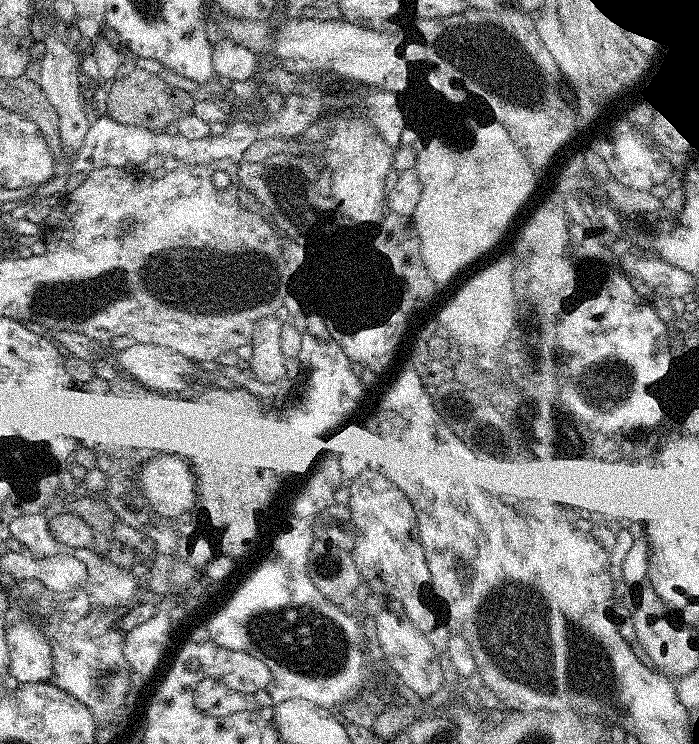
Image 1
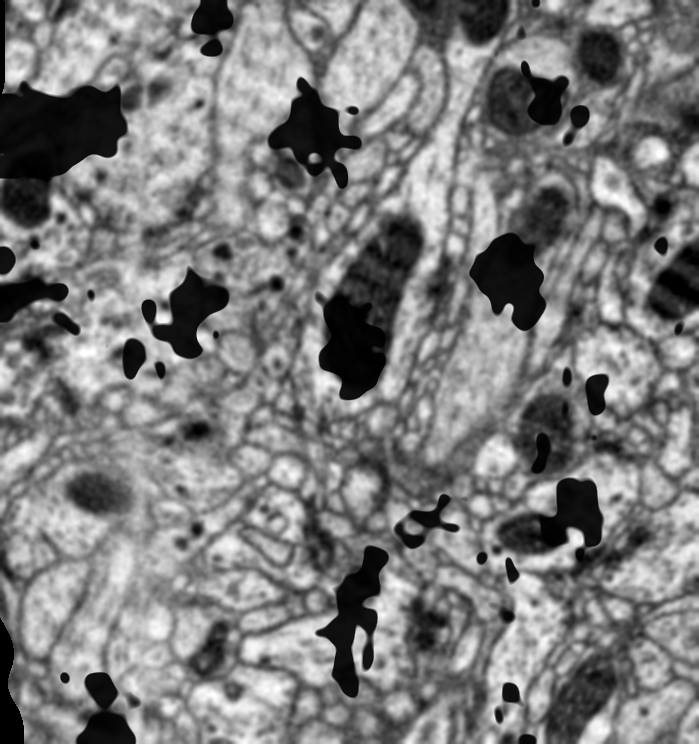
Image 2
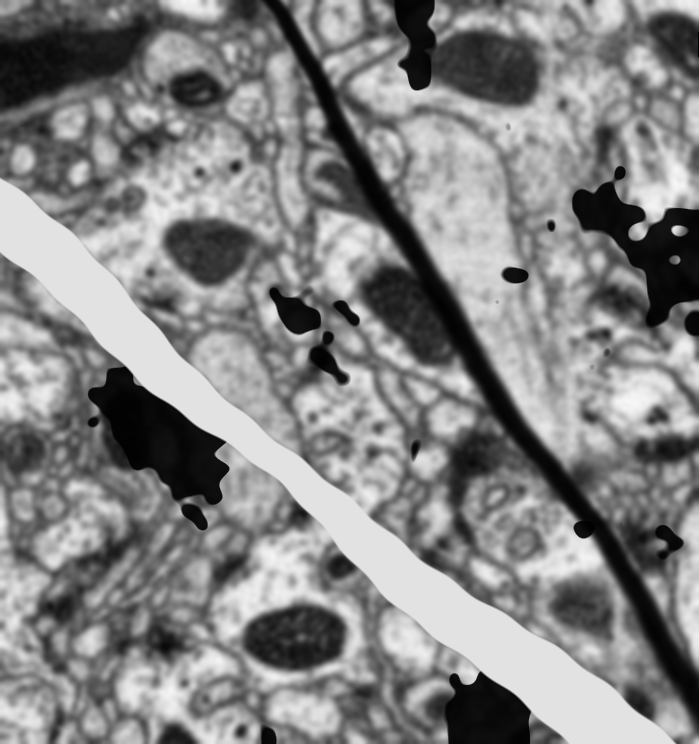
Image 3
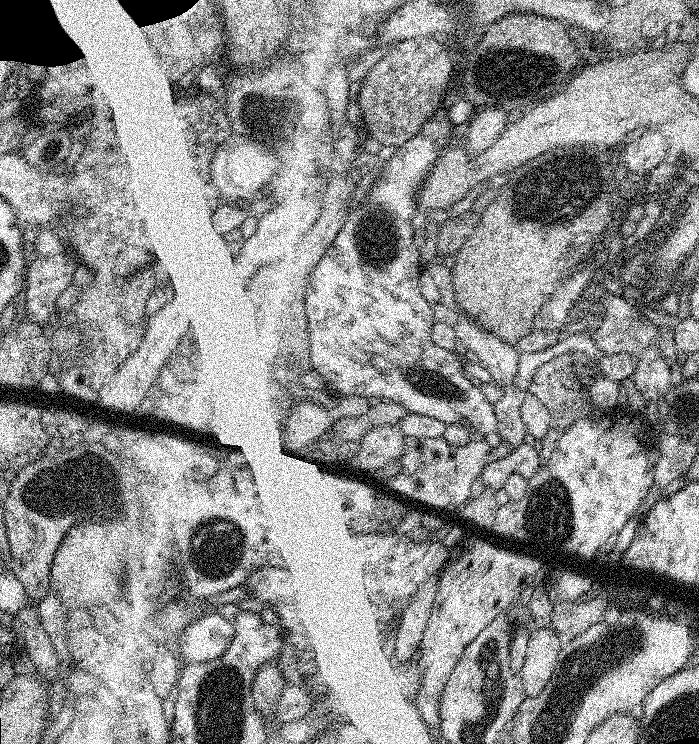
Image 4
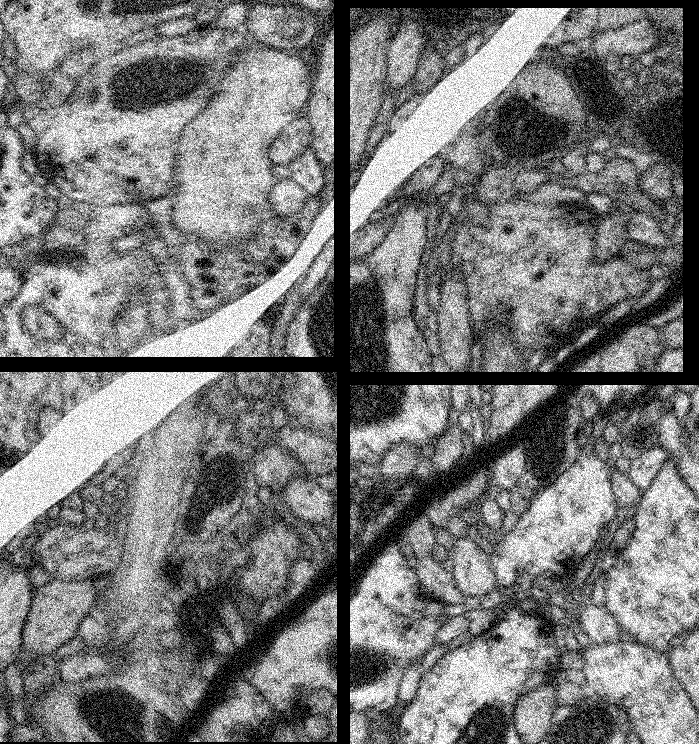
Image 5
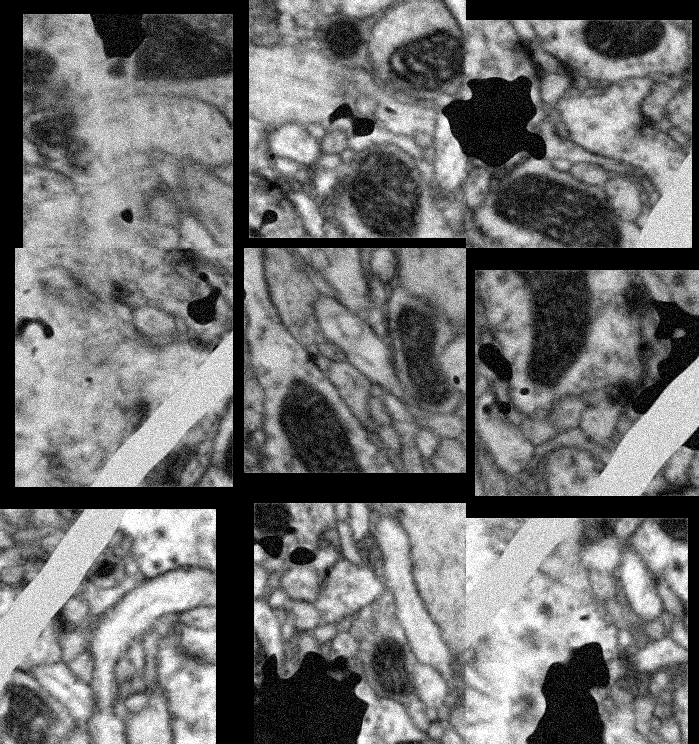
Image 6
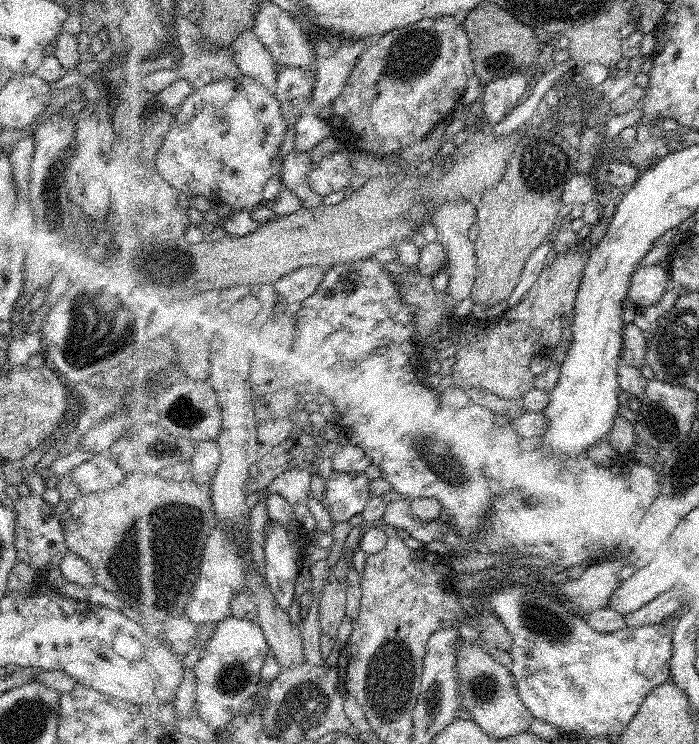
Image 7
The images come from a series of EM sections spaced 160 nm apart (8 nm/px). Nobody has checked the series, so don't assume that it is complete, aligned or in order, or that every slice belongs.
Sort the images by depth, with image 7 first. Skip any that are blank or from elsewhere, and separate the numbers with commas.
7, 4, 6, 2, 5, 3, 1

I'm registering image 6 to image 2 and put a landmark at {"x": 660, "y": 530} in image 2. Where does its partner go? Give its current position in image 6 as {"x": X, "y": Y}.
{"x": 488, "y": 27}

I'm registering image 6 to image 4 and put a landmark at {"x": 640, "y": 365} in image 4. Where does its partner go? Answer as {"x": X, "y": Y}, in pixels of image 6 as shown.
{"x": 319, "y": 620}

